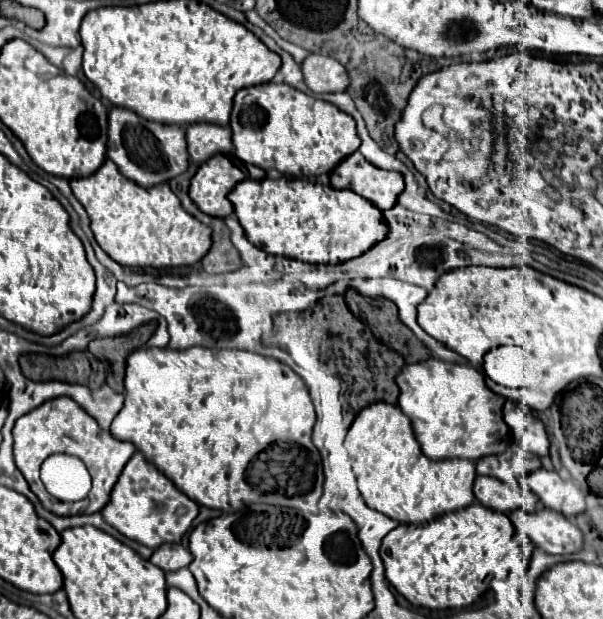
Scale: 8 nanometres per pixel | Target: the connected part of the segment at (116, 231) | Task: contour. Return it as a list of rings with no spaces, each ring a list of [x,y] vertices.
[[[104,162],[98,172],[88,178],[70,180],[74,196],[82,202],[90,216],[90,228],[102,250],[120,266],[132,268],[178,268],[194,266],[208,254],[212,230],[186,214],[178,196],[168,184],[142,188],[120,174],[114,162]]]

